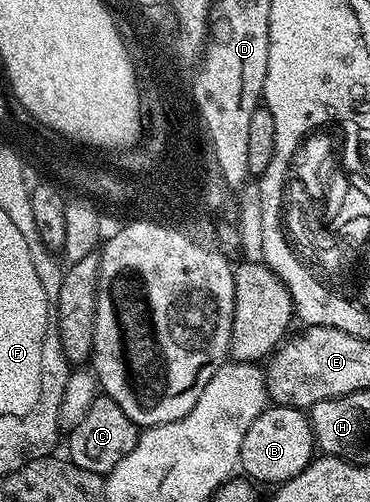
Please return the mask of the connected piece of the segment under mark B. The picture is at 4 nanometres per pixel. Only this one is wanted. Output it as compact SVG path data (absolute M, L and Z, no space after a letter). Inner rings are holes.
M267 406L257 415L255 422L247 426L247 434L243 434L239 468L254 482L276 486L295 478L295 474L303 471L314 458L313 428L308 415L299 408Z

